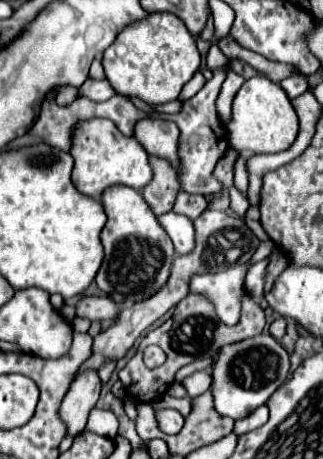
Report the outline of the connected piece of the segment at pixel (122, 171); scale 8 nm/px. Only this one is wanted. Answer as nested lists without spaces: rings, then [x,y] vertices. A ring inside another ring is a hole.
[[[107,119],[83,121],[75,131],[71,155],[75,159],[73,185],[87,197],[101,197],[103,191],[113,185],[127,185],[141,191],[153,179],[147,151],[135,141],[135,137],[123,137]]]

